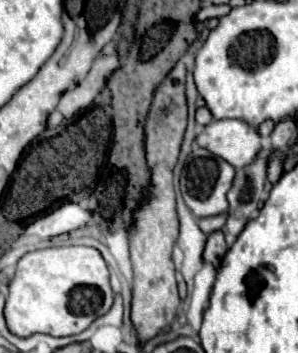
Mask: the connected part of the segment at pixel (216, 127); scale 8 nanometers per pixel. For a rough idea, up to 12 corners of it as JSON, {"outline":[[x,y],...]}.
{"outline":[[239,120],[203,128],[197,144],[247,166],[261,150],[255,128]]}

